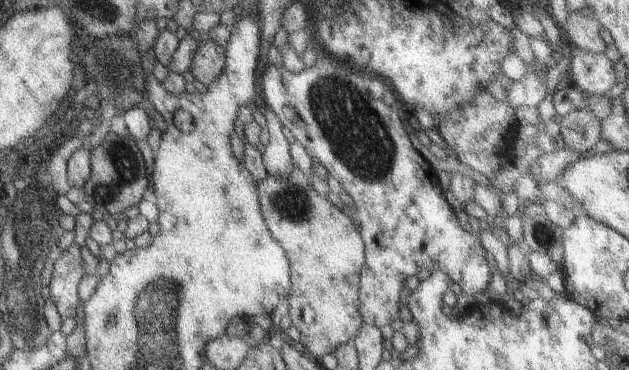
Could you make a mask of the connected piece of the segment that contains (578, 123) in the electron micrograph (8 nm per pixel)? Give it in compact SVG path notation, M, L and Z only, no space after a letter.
M578 109L560 117L559 135L564 146L581 155L587 154L600 139L600 121L592 112Z

